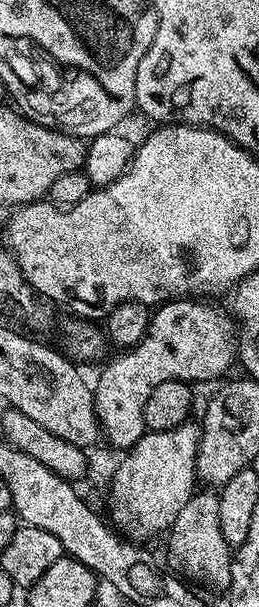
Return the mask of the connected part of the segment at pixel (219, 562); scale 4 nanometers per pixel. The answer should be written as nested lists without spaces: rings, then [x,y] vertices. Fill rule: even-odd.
[[[196,490],[193,498],[185,504],[185,509],[177,513],[177,521],[173,521],[170,532],[166,536],[167,551],[171,554],[170,566],[180,576],[188,580],[196,579],[207,587],[227,589],[231,585],[233,549],[221,533],[221,517],[217,517],[218,504],[219,496],[214,490]]]

